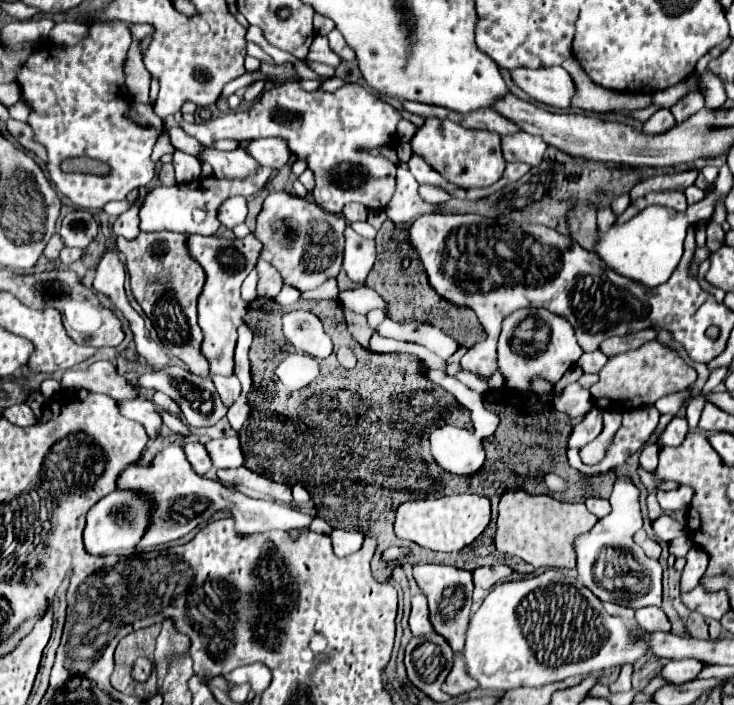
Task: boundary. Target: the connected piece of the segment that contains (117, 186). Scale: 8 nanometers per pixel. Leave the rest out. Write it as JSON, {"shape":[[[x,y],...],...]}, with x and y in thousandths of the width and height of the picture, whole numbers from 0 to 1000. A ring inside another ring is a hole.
{"shape":[[[136,33],[123,35],[114,55],[104,64],[76,64],[71,58],[60,58],[54,70],[49,70],[25,98],[19,115],[27,123],[27,143],[35,146],[41,155],[38,177],[46,189],[46,200],[63,209],[65,214],[65,248],[68,257],[76,262],[76,271],[84,274],[98,285],[104,296],[117,299],[136,299],[147,285],[166,285],[180,268],[199,265],[210,245],[213,234],[204,226],[207,211],[221,191],[221,183],[213,180],[196,180],[183,174],[174,166],[177,157],[177,135],[169,121],[169,89],[172,75],[180,61],[177,41],[169,33]],[[95,223],[123,223],[134,226],[139,231],[147,231],[153,237],[153,245],[147,251],[134,248],[93,248],[82,243],[82,231]]]}

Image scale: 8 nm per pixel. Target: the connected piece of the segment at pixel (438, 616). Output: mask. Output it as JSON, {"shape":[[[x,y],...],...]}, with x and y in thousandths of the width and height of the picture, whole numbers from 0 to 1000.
{"shape":[[[561,801],[561,813],[564,813],[564,824],[569,827],[569,833],[575,835],[575,841],[583,850],[583,867],[586,867],[586,884],[591,889],[591,895],[602,904],[608,904],[608,909],[616,915],[619,929],[629,926],[632,921],[632,898],[638,889],[638,878],[640,878],[640,861],[643,861],[643,813],[632,810],[632,807],[621,807],[613,801]]]}

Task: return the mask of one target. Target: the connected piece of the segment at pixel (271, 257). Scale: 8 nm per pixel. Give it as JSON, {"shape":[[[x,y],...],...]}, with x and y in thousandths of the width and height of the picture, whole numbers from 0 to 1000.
{"shape":[[[373,271],[360,282],[357,299],[351,302],[351,311],[349,311],[349,328],[346,328],[346,333],[360,348],[357,367],[371,373],[381,384],[390,404],[398,404],[409,413],[428,410],[428,407],[439,404],[447,393],[460,390],[460,384],[466,382],[466,353],[469,353],[469,333],[466,330],[471,322],[469,308],[441,308],[441,299],[439,299],[439,308],[411,305],[417,299],[417,291],[420,291],[417,282],[409,282],[409,279],[387,274],[387,271]]]}

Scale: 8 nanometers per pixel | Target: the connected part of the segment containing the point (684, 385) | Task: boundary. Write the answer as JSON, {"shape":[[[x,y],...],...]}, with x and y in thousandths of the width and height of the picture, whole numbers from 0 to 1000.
{"shape":[[[883,484],[864,498],[842,501],[828,506],[826,518],[817,523],[817,540],[804,549],[804,560],[817,580],[858,583],[875,574],[891,574],[899,563],[910,557],[924,557],[937,552],[948,540],[948,523],[940,521],[921,495],[902,489],[899,484]]]}

